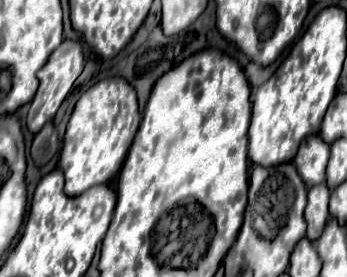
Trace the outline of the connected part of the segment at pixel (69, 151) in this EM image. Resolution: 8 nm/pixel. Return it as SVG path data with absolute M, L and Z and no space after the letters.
M122 77L104 79L94 87L90 87L78 99L64 135L60 167L66 175L66 195L78 197L94 185L110 183L122 169L124 155L132 145L138 125L140 125L140 111L136 91L126 79Z

